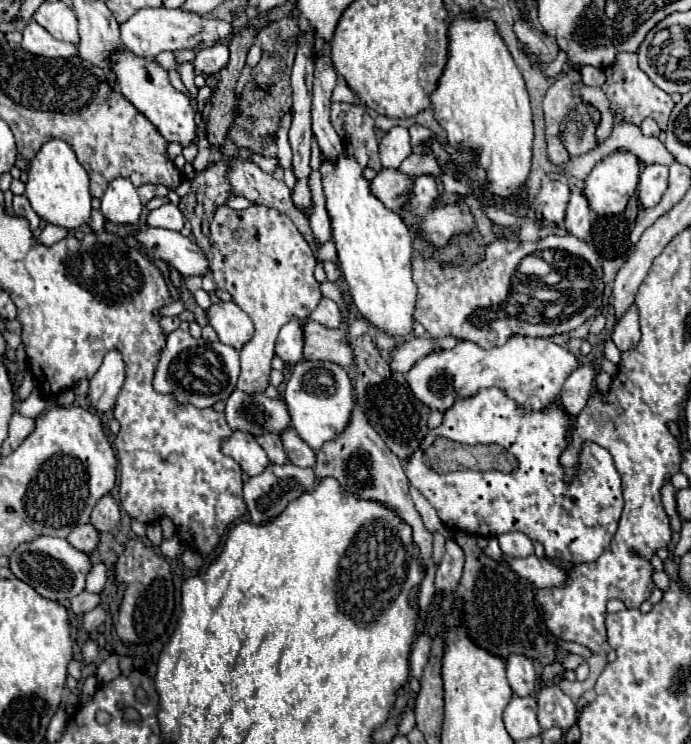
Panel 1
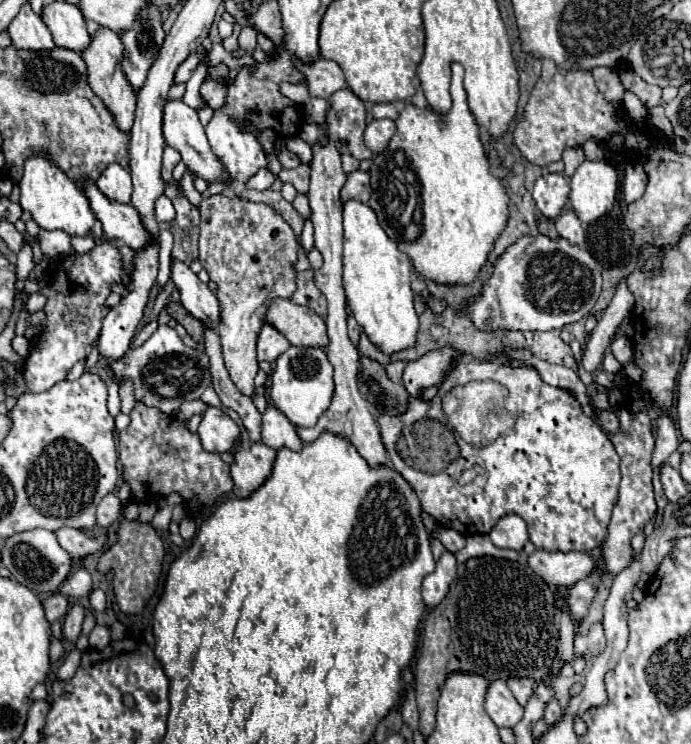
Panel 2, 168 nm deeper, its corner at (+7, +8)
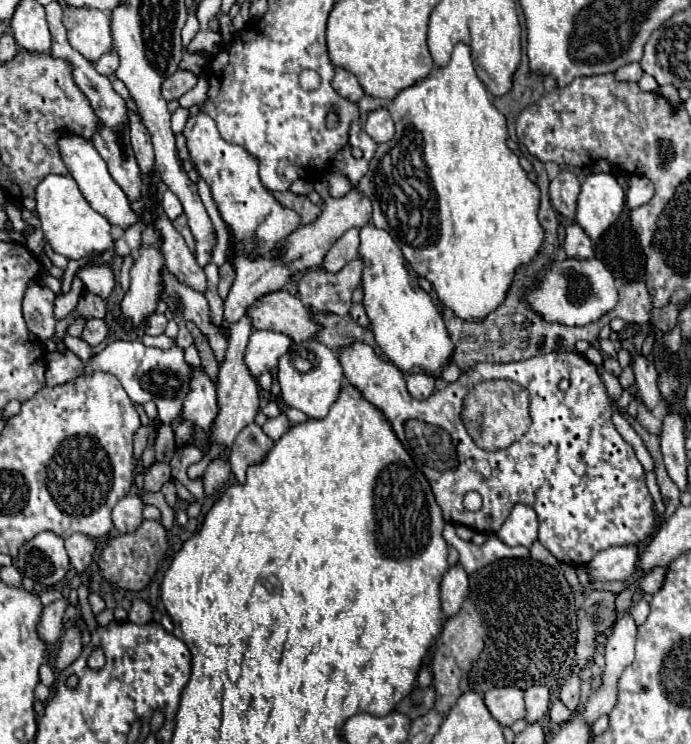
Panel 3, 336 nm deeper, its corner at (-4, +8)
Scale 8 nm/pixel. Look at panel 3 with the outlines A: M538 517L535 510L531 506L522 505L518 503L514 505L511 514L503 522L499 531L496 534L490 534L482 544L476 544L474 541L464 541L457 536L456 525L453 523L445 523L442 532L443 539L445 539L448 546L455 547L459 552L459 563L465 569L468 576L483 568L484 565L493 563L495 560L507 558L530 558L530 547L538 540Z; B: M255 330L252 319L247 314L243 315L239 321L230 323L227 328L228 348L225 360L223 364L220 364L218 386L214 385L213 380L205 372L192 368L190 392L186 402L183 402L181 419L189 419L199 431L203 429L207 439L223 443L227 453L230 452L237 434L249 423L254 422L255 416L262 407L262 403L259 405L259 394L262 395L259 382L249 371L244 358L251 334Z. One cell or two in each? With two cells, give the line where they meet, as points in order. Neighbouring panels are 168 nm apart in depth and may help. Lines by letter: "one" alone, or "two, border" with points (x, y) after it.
A: two, border (495, 535), (510, 546), (522, 545), (529, 548)
B: two, border (216, 387), (219, 410), (212, 423), (210, 433), (206, 436)

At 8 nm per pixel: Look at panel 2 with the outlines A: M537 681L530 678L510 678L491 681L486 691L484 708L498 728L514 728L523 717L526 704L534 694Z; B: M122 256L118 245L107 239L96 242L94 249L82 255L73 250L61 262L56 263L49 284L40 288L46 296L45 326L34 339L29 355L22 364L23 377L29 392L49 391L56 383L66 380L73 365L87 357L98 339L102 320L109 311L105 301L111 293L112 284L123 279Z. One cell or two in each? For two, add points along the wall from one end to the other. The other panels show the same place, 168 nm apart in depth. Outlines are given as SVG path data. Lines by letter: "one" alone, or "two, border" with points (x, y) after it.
A: two, border (507, 681), (509, 690), (524, 708)
B: one

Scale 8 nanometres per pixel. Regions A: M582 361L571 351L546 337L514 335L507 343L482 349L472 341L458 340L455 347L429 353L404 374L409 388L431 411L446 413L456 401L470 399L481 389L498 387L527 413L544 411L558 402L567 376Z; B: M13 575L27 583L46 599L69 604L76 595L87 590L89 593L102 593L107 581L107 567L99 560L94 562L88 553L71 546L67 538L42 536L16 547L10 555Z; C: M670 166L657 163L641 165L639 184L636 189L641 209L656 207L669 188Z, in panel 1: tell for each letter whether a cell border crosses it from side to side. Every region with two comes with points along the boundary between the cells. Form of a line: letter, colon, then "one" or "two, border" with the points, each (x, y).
A: one
B: two, border (93, 561), (91, 568), (86, 574), (86, 589)
C: one

